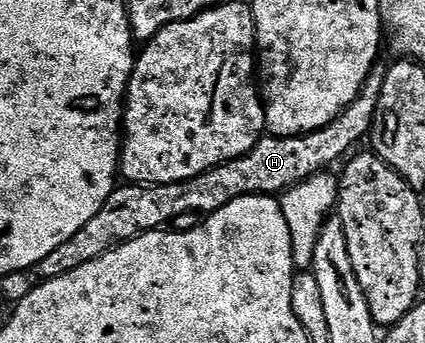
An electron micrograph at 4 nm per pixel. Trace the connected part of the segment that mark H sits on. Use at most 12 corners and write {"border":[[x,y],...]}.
{"border":[[384,65],[322,130],[262,136],[191,180],[118,185],[51,256],[48,280],[122,242],[277,196],[370,137]]}

